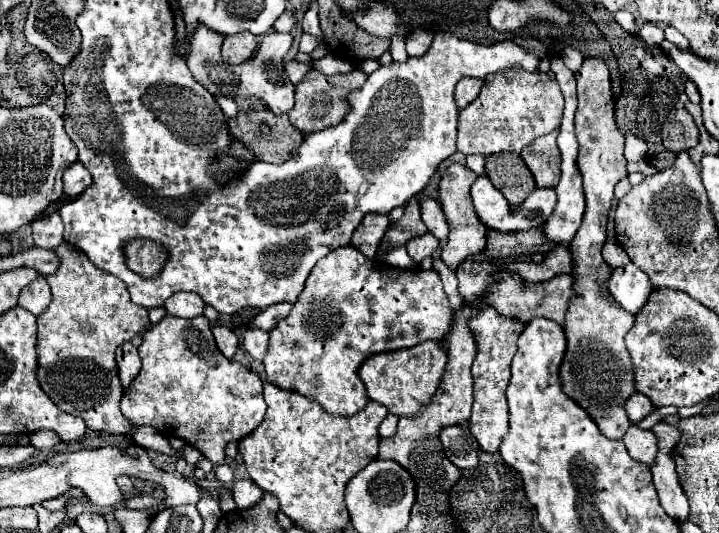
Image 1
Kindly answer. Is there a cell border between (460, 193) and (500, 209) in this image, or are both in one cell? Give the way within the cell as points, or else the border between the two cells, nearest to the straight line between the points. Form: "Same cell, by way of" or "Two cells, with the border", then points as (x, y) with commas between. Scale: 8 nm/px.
Two cells, with the border (479, 176), (470, 191), (471, 200), (476, 210), (476, 215), (478, 215), (480, 221), (487, 229)

